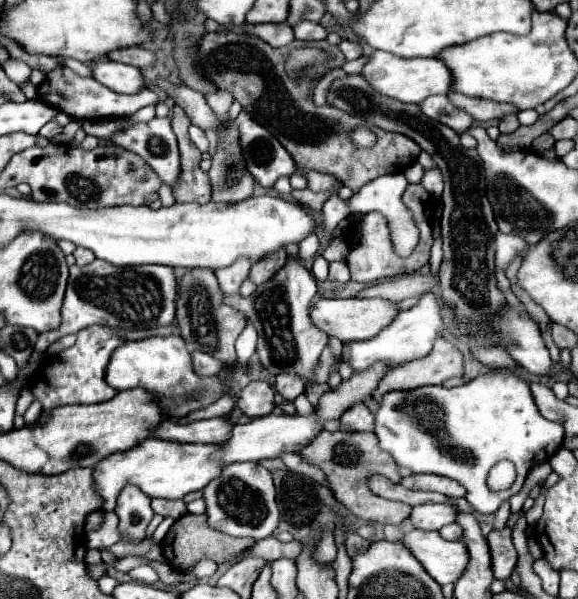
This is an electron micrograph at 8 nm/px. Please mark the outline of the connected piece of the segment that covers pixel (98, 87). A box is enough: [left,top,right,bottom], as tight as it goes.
[37,64,159,122]

